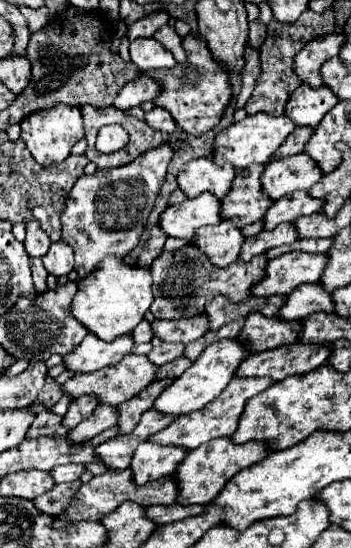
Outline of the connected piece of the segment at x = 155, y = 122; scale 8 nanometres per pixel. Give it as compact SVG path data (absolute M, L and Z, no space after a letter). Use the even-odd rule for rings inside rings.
M153 107L147 115L145 115L145 121L153 127L153 129L159 129L163 133L173 133L177 131L177 125L173 123L173 117L163 109L163 107Z

